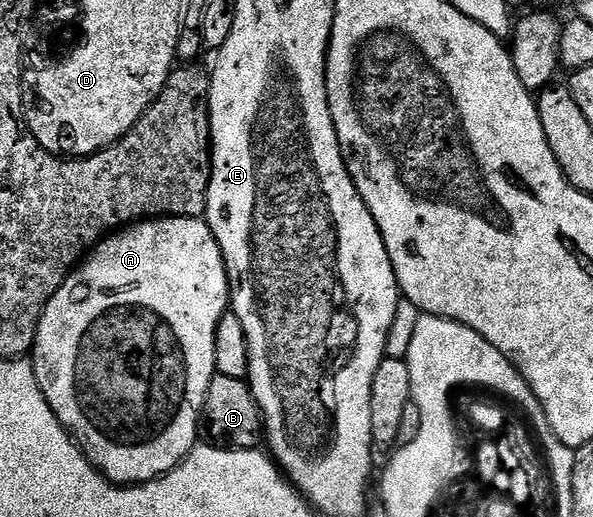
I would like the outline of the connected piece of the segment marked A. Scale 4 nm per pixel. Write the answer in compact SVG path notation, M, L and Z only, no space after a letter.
M163 216L130 224L106 236L96 248L92 249L88 259L70 272L61 289L55 294L55 298L51 298L51 302L43 310L31 353L35 378L51 410L57 415L66 432L76 440L78 448L85 453L94 468L114 484L132 486L166 476L172 468L183 463L189 451L198 443L201 411L207 398L207 386L212 382L217 370L215 330L219 326L219 318L223 318L223 314L230 311L230 308L229 279L223 254L208 224L204 219L195 216Z

